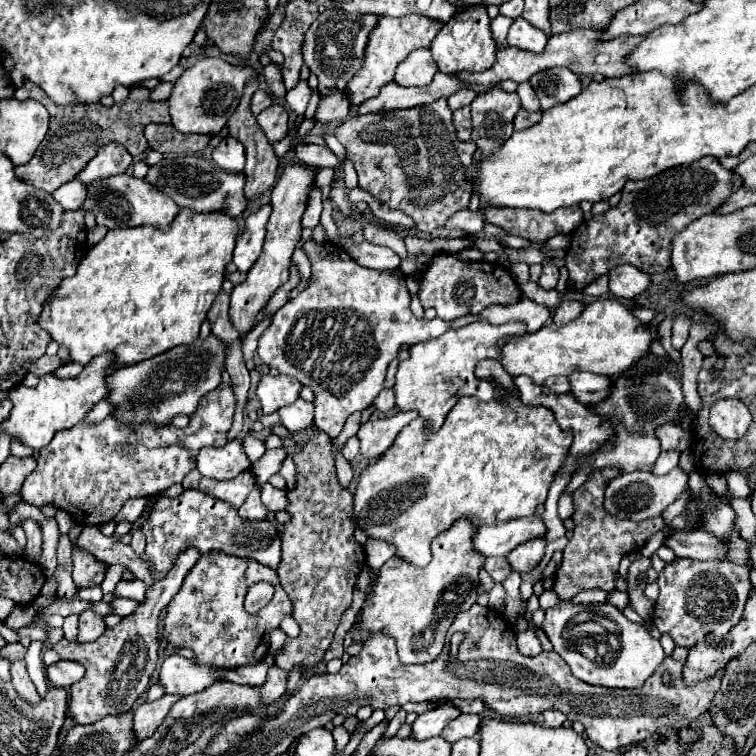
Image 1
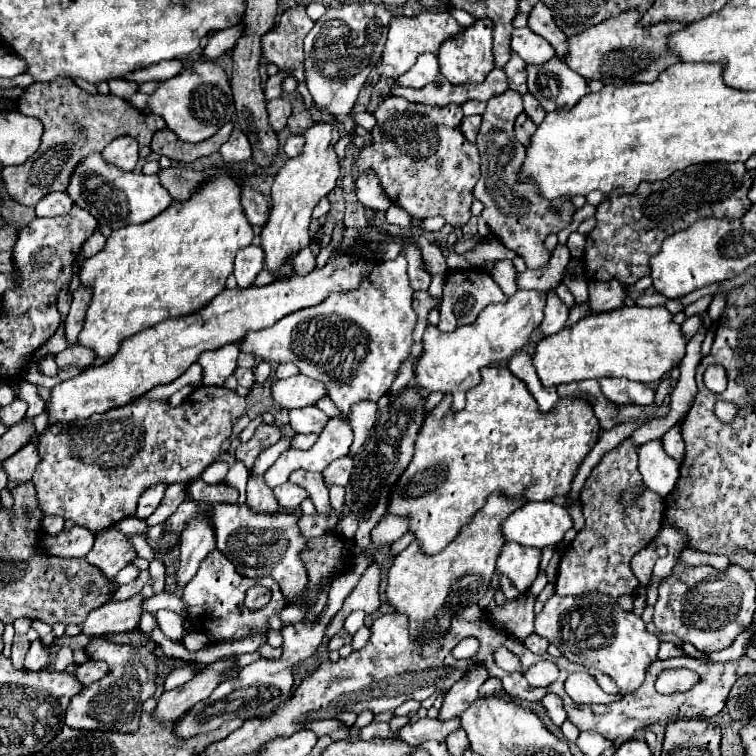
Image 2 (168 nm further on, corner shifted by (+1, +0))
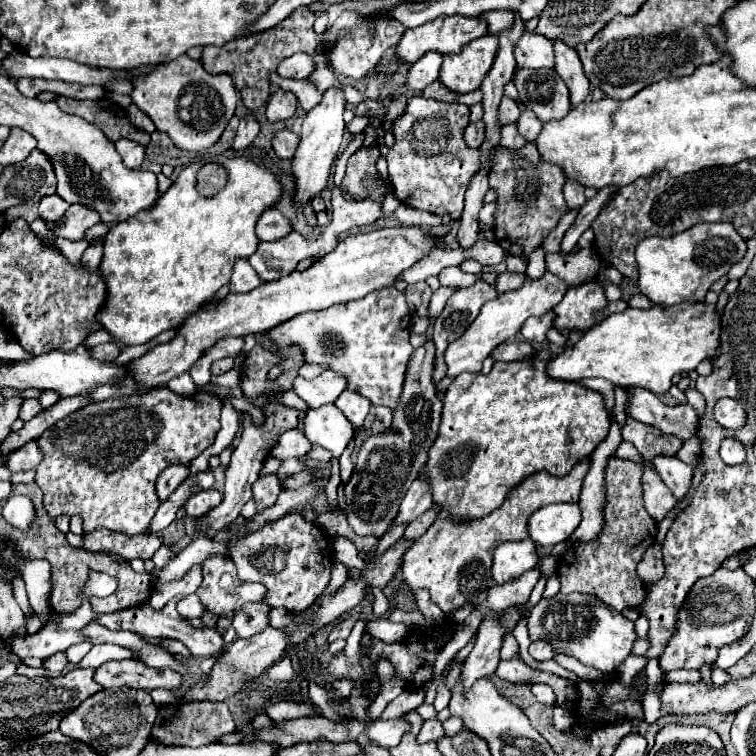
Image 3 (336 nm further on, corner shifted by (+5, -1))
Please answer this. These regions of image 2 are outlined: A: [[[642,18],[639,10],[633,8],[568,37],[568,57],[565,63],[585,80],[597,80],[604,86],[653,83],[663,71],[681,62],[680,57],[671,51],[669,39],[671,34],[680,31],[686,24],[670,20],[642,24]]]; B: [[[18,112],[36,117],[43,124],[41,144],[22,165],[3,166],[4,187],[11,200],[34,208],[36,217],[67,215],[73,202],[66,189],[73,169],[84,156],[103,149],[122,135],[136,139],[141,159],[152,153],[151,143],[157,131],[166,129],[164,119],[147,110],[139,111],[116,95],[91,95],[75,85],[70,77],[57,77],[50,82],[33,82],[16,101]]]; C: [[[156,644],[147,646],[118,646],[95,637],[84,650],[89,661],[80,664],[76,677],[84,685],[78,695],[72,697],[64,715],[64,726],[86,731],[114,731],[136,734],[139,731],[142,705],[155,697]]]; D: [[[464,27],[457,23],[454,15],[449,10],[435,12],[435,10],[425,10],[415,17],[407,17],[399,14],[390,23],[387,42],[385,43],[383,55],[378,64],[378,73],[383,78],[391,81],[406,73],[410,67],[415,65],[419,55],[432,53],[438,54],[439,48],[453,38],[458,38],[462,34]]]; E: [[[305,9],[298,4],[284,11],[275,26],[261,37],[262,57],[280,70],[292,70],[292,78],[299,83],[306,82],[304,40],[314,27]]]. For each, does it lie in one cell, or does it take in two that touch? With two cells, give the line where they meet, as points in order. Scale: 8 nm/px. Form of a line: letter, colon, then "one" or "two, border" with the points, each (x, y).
A: one
B: two, border (65, 192), (57, 190), (45, 194), (34, 207)
C: two, border (89, 658), (104, 660), (109, 670), (98, 680), (84, 686)
D: one
E: one

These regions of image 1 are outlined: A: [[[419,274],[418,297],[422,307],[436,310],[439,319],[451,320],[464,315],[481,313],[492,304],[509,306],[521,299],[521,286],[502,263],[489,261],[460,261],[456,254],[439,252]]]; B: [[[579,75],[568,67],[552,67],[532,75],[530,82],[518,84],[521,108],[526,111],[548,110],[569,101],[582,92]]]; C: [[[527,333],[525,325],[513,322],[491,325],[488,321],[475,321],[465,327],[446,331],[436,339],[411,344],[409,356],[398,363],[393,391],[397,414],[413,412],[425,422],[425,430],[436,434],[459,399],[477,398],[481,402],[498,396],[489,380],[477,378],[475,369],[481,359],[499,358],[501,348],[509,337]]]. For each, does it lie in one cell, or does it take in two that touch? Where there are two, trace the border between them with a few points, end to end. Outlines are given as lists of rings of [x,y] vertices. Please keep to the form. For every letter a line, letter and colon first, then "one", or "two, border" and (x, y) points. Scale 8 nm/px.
A: one
B: two, border (530, 82), (531, 89), (535, 93), (541, 109)
C: one

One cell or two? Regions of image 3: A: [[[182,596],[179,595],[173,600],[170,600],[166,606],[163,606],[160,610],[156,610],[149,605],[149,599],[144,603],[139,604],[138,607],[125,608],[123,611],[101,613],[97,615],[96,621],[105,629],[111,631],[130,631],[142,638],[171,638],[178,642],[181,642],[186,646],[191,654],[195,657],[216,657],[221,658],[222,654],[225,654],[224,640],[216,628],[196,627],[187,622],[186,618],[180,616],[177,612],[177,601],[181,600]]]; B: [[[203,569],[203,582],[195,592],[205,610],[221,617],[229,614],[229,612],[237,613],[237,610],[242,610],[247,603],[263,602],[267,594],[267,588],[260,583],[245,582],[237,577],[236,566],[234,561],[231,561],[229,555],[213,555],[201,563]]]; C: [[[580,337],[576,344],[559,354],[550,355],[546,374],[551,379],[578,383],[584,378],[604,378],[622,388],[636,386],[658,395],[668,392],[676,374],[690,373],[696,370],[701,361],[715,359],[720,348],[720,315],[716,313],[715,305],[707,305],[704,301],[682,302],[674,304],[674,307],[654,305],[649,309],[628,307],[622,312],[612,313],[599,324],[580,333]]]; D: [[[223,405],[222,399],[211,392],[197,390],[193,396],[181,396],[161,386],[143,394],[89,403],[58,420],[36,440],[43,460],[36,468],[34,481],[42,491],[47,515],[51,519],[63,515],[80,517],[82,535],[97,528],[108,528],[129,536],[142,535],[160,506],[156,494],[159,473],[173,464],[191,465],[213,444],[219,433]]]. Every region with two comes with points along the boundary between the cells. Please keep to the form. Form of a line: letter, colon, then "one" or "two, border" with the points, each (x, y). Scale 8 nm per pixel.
A: one
B: one
C: one
D: one

